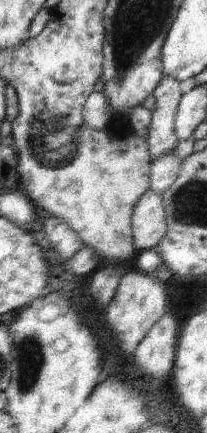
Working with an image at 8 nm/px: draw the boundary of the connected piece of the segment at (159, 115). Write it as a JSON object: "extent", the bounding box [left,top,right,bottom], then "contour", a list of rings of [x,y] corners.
{"extent":[146,76,183,160],"contour":[[[163,76],[152,94],[156,99],[156,108],[151,111],[152,120],[146,140],[149,144],[149,156],[152,160],[157,160],[172,152],[179,141],[174,124],[177,107],[183,94],[179,82],[171,76]]]}

